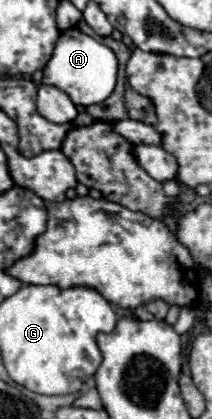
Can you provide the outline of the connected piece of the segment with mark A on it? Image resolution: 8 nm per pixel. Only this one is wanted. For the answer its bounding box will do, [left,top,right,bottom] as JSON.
[42,28,118,106]

